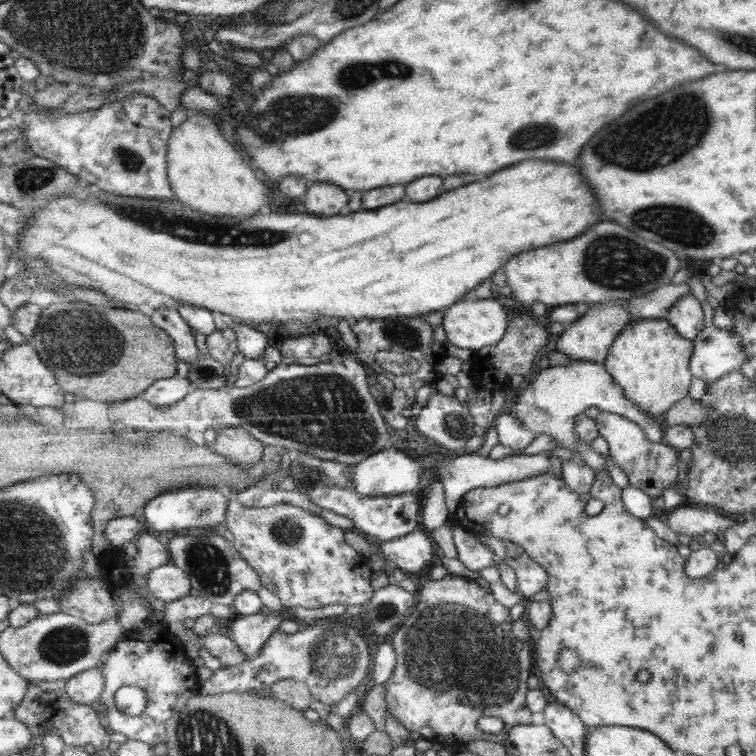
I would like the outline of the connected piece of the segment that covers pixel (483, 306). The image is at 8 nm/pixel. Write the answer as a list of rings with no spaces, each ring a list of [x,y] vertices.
[[[478,299],[475,302],[459,301],[444,311],[444,321],[441,324],[447,340],[461,349],[480,352],[483,348],[497,345],[503,341],[510,328],[509,314],[503,304],[495,299]]]

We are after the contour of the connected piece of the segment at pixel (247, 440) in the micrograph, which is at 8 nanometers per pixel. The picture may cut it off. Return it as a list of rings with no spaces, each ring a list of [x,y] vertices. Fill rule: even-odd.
[[[222,428],[216,436],[215,452],[229,457],[245,469],[262,461],[264,443],[243,428]]]

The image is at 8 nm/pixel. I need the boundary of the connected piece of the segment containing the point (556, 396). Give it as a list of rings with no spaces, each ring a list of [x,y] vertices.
[[[571,360],[566,366],[553,366],[545,368],[538,374],[529,388],[516,392],[511,390],[508,411],[513,411],[519,419],[538,435],[549,435],[558,442],[559,447],[571,449],[574,458],[579,458],[587,463],[595,472],[609,470],[609,460],[601,453],[594,452],[589,444],[578,440],[575,431],[575,422],[578,416],[586,412],[588,408],[597,407],[599,410],[617,413],[623,417],[629,417],[632,422],[638,423],[647,432],[651,442],[662,441],[663,432],[660,420],[652,418],[645,410],[631,402],[626,397],[623,387],[613,378],[613,375],[603,363],[588,362],[587,360]]]

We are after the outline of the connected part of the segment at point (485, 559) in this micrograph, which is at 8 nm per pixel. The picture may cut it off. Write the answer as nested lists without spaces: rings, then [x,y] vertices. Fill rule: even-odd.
[[[457,524],[453,536],[459,551],[458,560],[469,570],[480,572],[483,568],[490,568],[497,563],[495,551],[465,527]]]

